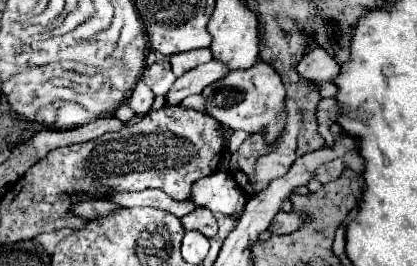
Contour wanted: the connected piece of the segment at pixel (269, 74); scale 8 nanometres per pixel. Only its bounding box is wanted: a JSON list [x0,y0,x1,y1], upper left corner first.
[202,61,284,143]

